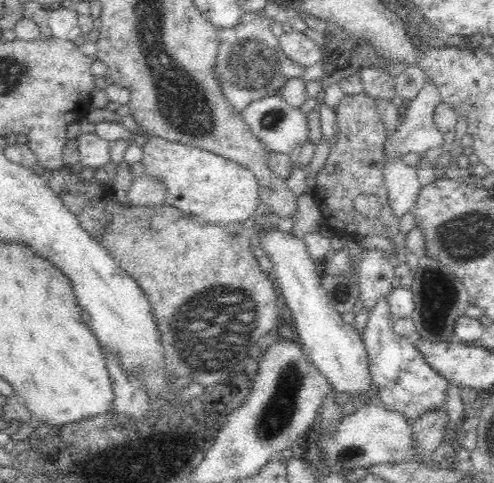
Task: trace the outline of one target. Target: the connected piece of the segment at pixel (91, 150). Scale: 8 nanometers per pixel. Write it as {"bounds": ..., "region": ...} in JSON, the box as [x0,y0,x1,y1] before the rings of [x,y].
{"bounds":[79,119,111,169],"region":[[[89,119],[83,123],[83,135],[79,137],[79,165],[83,169],[103,169],[107,163],[111,163],[111,143],[107,139],[101,139],[95,135],[93,125]]]}

